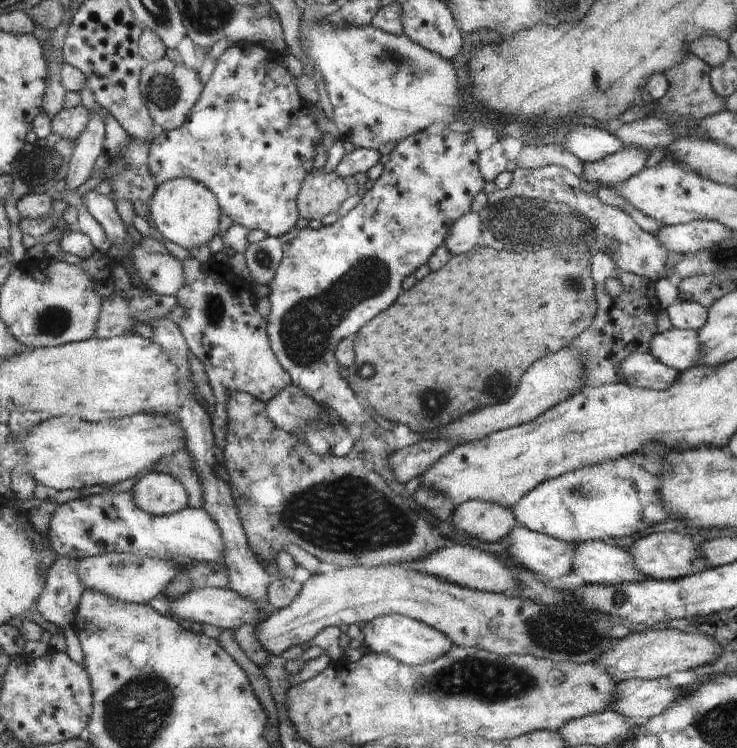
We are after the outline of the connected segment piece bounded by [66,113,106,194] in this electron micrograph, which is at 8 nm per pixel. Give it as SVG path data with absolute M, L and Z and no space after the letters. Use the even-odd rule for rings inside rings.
M93 113L91 123L77 140L77 145L71 160L71 171L66 178L66 190L80 191L78 188L86 185L96 172L96 162L102 155L106 155L106 124L104 120Z

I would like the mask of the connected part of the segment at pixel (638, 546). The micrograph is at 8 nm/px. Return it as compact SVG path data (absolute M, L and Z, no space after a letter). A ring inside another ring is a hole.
M672 531L657 532L640 537L626 550L631 556L631 564L644 578L675 579L703 571L706 568L701 544L692 542L692 540L698 540L698 538L682 536Z

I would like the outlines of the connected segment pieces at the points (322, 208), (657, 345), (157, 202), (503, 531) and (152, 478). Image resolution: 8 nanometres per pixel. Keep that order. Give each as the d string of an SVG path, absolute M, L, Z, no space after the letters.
M324 168L310 172L304 180L302 190L297 198L300 217L310 221L313 218L322 220L326 214L336 212L348 199L346 184L342 177Z
M674 326L670 330L656 333L650 348L650 354L680 373L699 364L699 354L702 352L697 331L677 329Z
M182 177L159 186L152 200L150 210L156 227L172 242L184 248L196 248L210 244L216 236L222 236L223 208L219 198L204 183Z
M478 499L456 506L452 515L455 531L462 530L484 542L504 542L518 526L513 509Z
M162 471L146 473L132 490L136 504L154 516L174 515L191 506L187 486Z

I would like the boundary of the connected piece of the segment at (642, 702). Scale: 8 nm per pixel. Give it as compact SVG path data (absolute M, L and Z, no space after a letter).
M665 678L628 679L617 684L616 692L609 708L625 715L632 725L642 726L683 695L684 689L670 688Z

